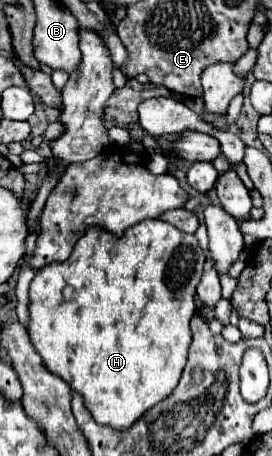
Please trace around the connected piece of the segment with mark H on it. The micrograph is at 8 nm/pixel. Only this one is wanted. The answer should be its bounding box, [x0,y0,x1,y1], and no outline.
[26,220,204,430]

